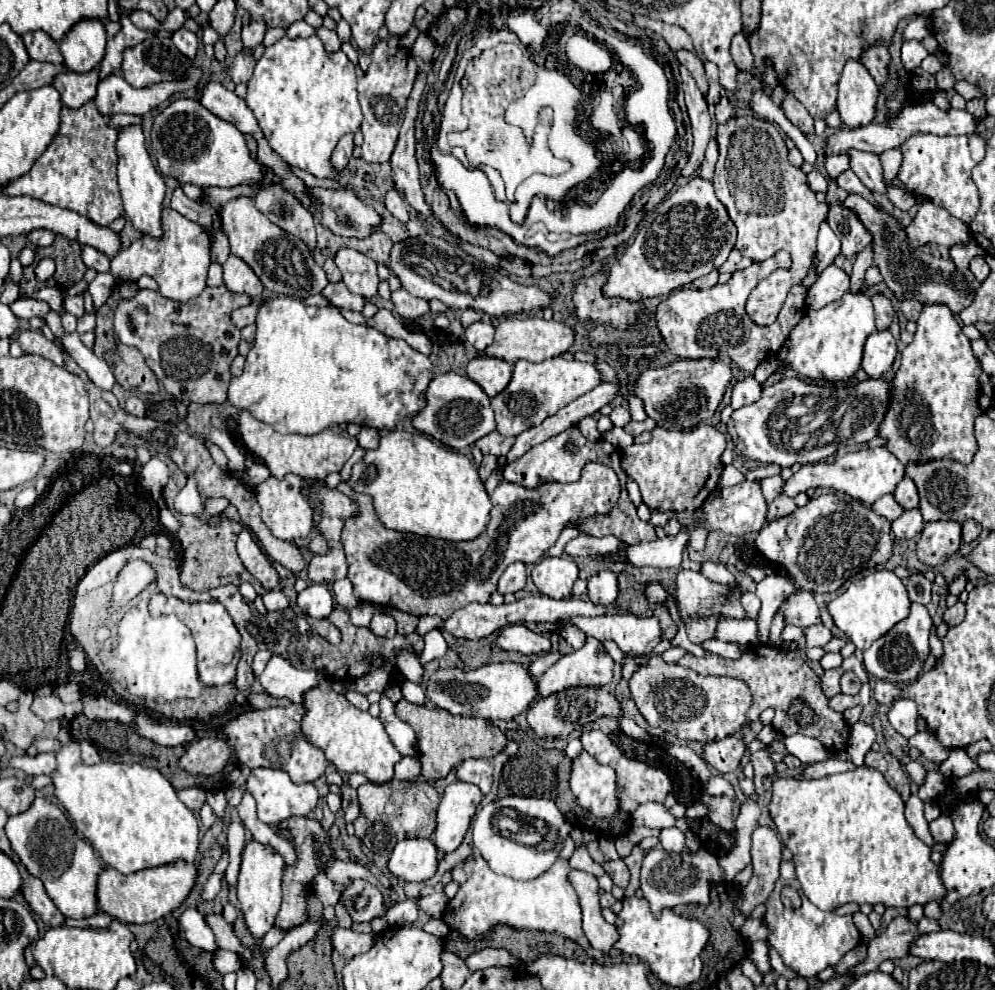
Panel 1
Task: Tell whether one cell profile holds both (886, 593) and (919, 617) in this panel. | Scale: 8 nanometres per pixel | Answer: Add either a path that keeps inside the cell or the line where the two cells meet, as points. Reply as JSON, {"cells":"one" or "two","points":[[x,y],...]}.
{"cells":"two","points":[[860,653],[870,648],[875,640],[889,632],[897,622],[907,618],[912,603]]}

